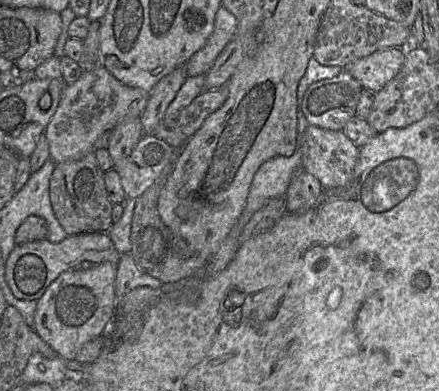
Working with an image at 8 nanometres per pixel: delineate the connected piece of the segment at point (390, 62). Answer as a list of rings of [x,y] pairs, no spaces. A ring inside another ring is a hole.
[[[388,47],[360,58],[344,69],[364,88],[380,91],[401,69],[406,47]]]

